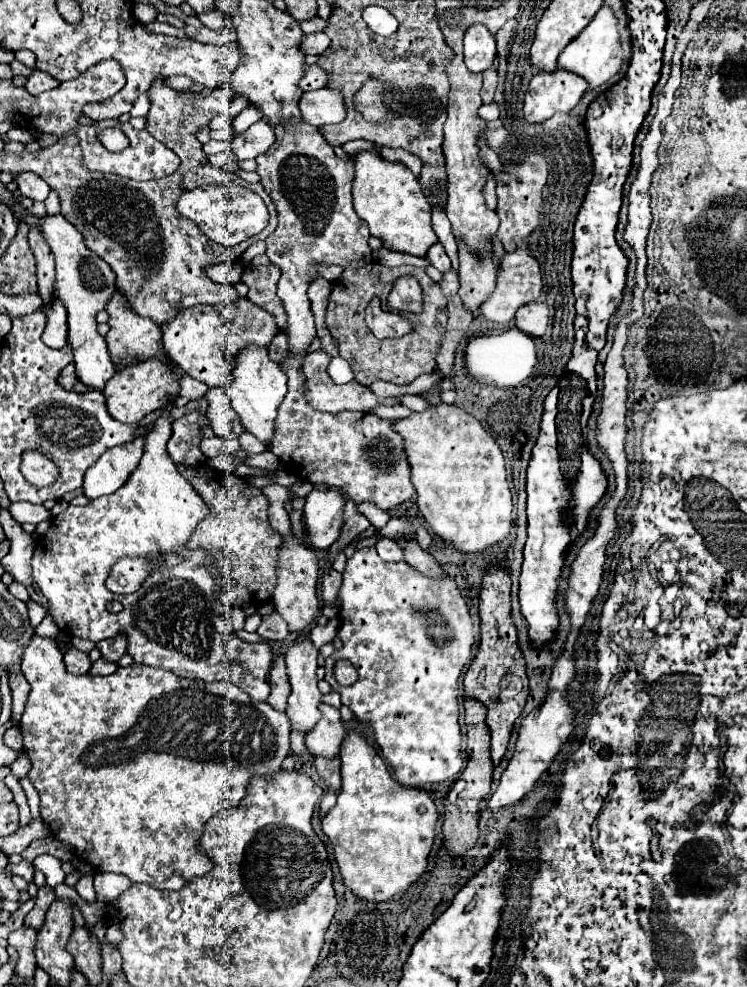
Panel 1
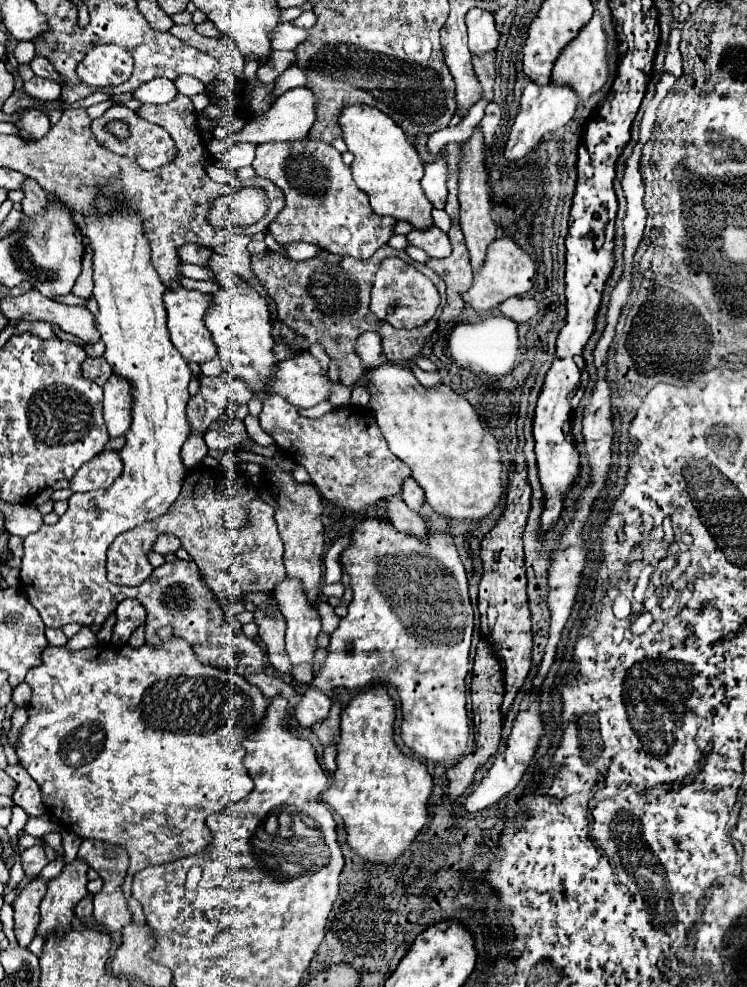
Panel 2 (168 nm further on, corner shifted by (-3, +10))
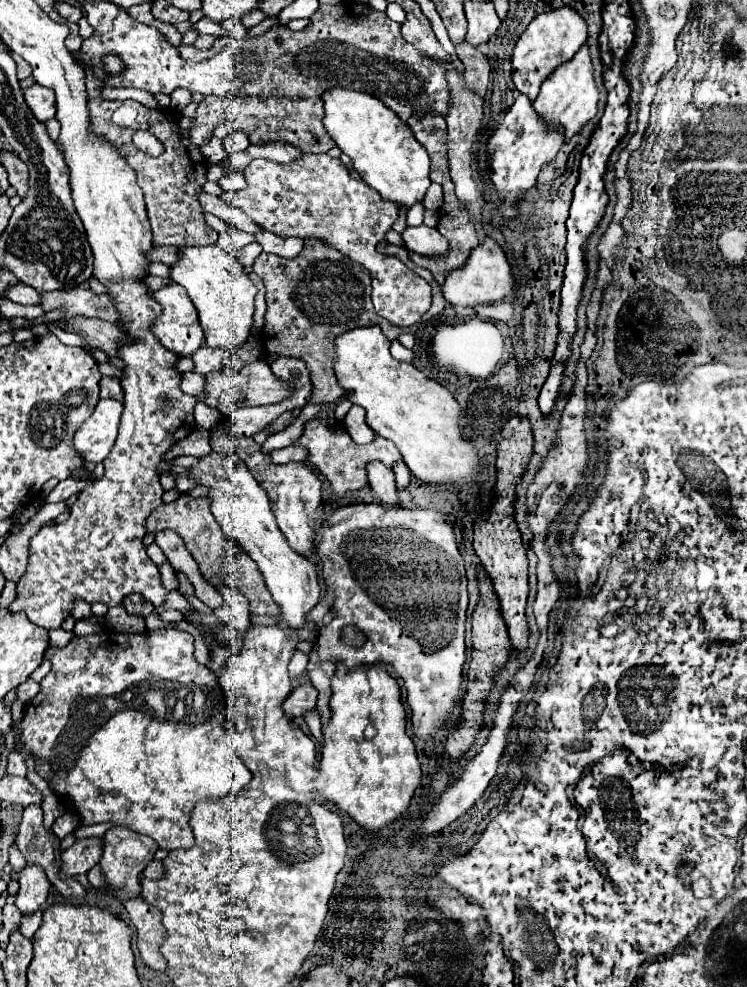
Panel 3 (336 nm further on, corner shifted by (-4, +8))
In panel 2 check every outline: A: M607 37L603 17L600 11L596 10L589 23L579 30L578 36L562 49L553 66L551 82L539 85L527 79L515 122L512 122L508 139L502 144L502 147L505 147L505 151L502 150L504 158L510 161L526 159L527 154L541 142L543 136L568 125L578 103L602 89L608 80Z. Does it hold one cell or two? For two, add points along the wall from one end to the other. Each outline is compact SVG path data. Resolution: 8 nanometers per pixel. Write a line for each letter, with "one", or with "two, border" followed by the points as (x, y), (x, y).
A: two, border (551, 82), (567, 84), (580, 101)

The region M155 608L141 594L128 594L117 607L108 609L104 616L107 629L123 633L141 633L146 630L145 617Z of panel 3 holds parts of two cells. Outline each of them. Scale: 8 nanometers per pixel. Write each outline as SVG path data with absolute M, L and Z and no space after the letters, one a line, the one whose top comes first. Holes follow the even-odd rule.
M128 594L124 597L121 604L123 604L125 610L132 616L140 615L145 618L153 611L155 612L155 608L152 603L149 603L141 594Z
M123 604L109 608L104 619L109 630L123 633L141 633L146 630L145 618L140 615L130 615Z

